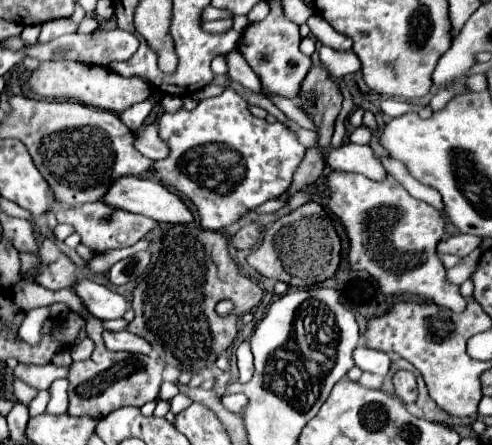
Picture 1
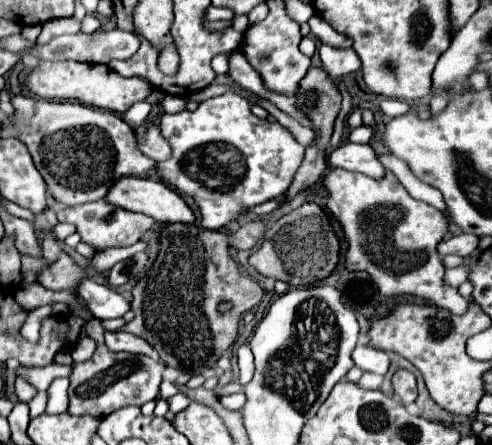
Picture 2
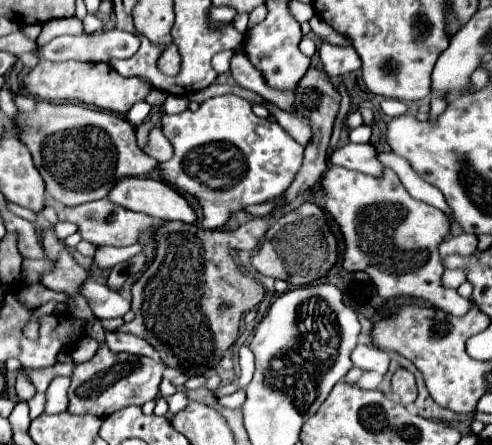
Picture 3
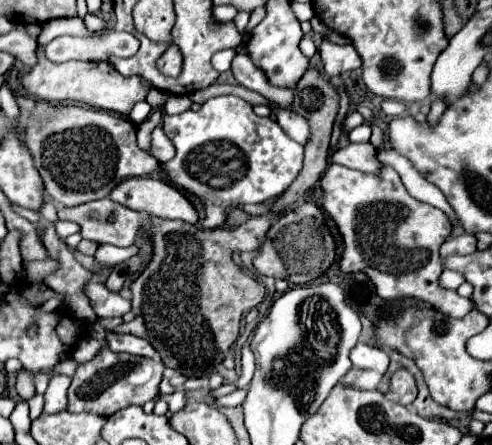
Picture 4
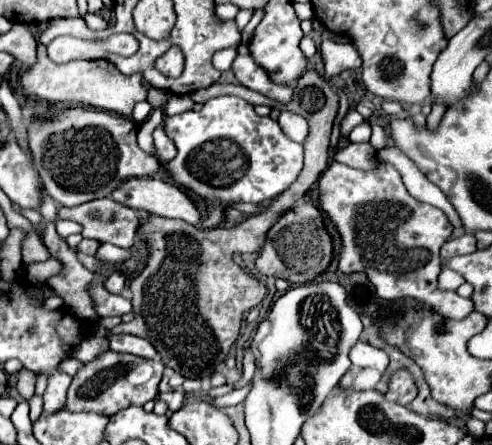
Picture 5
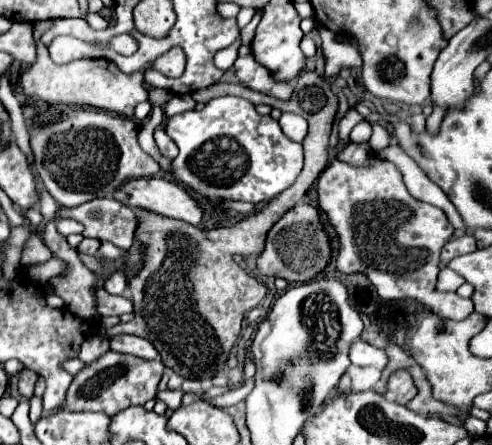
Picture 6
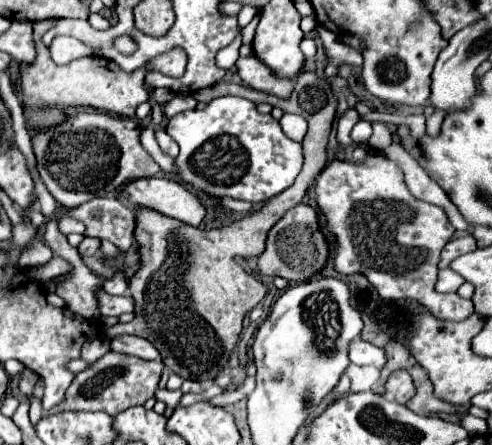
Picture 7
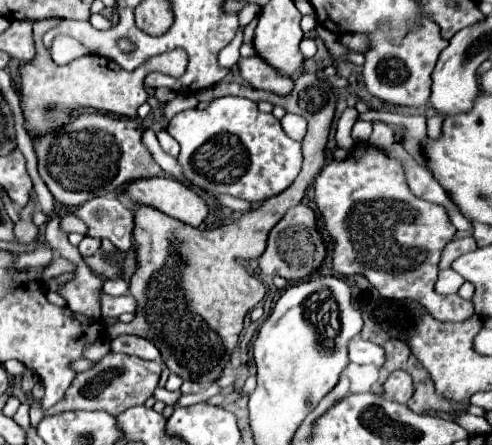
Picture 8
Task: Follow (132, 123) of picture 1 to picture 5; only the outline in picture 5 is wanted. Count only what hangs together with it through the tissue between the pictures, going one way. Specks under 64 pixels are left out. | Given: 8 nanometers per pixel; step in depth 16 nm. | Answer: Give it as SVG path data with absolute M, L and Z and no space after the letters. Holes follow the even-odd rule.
M147 101L137 103L132 112L132 118L137 124L145 121L152 111L152 106Z

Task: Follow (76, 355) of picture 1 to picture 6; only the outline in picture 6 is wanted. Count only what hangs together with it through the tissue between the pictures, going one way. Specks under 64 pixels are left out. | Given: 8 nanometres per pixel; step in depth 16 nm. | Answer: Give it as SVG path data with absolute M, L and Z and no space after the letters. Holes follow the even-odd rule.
M88 338L84 342L84 346L80 346L80 352L78 352L78 358L82 362L92 362L96 360L98 356L102 356L104 352L108 352L108 342L106 340L100 340L100 338Z

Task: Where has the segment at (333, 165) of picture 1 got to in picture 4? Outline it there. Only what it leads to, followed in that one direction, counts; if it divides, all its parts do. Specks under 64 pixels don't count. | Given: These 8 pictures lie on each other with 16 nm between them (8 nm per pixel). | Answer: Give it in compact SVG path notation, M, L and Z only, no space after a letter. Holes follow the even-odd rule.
M346 144L332 152L330 158L332 164L362 170L368 174L378 174L382 168L382 164L376 158L376 148L372 144Z

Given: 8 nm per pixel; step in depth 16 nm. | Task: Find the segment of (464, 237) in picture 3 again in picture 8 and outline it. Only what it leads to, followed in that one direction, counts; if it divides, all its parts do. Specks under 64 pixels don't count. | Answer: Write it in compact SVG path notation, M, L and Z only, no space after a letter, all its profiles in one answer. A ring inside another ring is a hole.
M472 236L456 238L456 240L448 242L446 248L444 248L444 252L442 252L440 268L450 268L450 264L452 264L458 256L462 256L462 254L466 254L466 252L470 252L470 250L476 250L476 240L474 240Z

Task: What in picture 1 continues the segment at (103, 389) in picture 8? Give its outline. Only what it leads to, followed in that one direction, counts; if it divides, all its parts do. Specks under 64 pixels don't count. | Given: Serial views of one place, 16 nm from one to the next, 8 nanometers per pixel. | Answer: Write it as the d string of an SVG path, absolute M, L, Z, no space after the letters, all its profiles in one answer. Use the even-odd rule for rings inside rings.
M102 340L94 342L94 354L90 360L72 362L68 372L68 398L72 416L90 416L100 420L110 412L124 406L144 406L158 398L162 384L162 364L146 354L130 354L130 352L110 352L102 344Z

